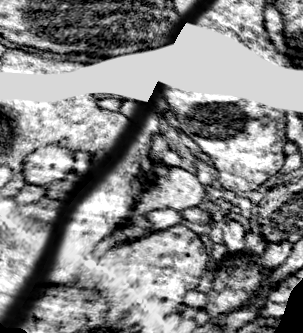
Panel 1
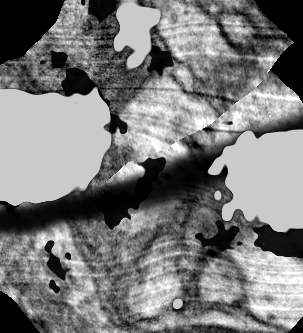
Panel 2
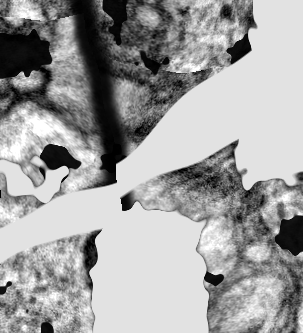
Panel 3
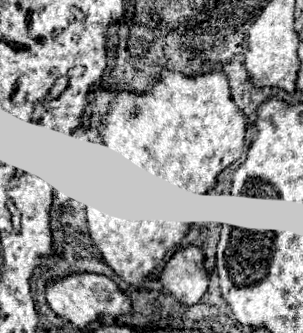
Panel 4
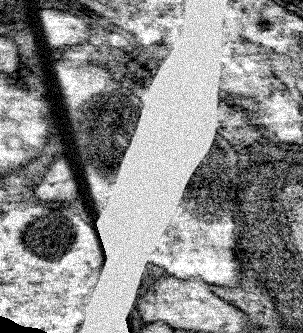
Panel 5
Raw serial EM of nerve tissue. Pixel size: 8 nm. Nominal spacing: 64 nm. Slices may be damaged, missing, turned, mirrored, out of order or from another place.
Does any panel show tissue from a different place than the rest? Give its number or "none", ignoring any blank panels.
1

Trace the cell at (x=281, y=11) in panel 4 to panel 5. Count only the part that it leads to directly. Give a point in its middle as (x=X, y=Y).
(x=187, y=304)

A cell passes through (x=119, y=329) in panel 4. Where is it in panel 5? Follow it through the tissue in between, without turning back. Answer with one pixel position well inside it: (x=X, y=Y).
(x=1, y=52)

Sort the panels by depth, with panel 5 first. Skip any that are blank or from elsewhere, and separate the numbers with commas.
5, 3, 2, 4

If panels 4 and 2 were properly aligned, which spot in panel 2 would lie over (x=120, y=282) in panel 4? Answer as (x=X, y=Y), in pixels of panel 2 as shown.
(x=175, y=212)

